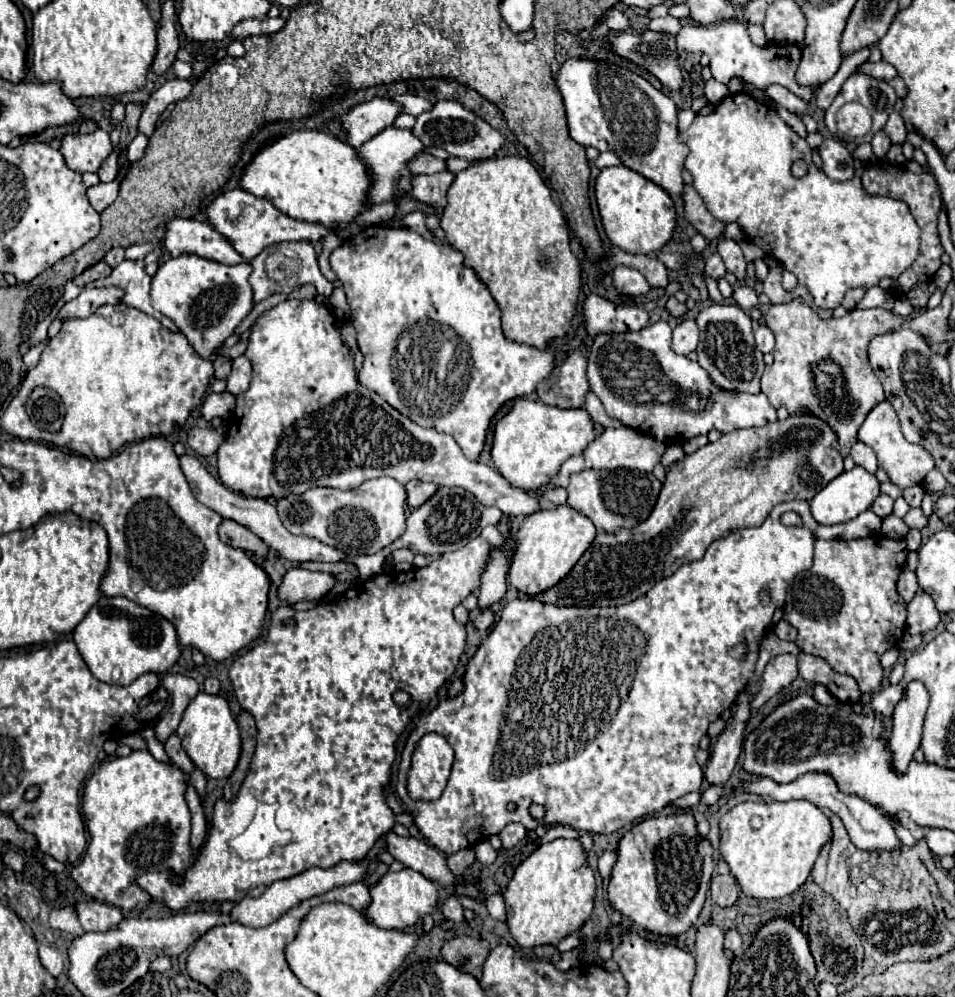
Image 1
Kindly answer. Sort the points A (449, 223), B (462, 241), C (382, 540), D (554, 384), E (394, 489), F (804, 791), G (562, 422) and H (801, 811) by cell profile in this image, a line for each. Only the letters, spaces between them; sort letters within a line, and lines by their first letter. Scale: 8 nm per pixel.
A B
C E
D
F
G
H

